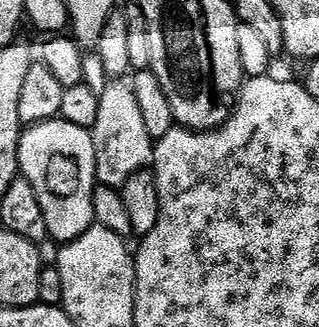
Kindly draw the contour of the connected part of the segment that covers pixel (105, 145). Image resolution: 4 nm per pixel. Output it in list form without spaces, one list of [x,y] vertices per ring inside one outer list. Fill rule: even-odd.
[[[117,78],[107,84],[106,92],[100,96],[99,118],[95,118],[95,126],[91,129],[97,159],[97,182],[118,190],[125,185],[127,178],[131,178],[131,174],[146,171],[150,167],[155,143],[154,137],[147,130],[137,92],[125,83],[129,82]]]

